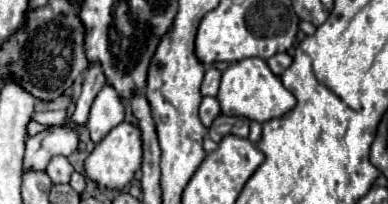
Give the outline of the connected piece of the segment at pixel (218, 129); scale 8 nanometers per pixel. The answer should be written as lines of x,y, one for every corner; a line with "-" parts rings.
220,114
212,122
212,126
208,128
208,136
214,142
220,142
226,134
234,134
234,136
240,136
240,138
248,138
248,130
250,130
250,120
248,118

